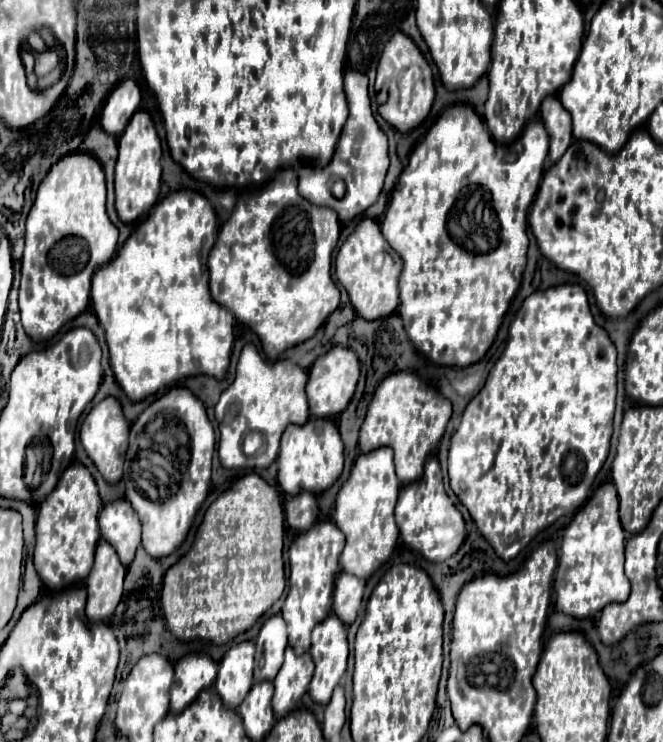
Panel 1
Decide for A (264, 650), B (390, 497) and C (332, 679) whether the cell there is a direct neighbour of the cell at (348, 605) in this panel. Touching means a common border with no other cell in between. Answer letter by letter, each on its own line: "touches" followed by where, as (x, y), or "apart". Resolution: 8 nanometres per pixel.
A: apart
B: touches (353, 575)
C: touches (340, 619)

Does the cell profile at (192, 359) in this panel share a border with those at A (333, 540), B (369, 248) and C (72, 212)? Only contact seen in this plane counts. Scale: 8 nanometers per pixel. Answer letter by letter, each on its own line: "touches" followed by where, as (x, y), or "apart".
A: apart
B: apart
C: touches (95, 273)

